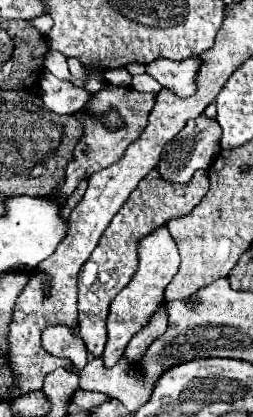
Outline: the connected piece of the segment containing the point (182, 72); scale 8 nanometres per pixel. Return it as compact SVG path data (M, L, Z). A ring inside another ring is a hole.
M197 55L189 57L185 61L157 59L147 67L147 75L151 75L165 89L177 93L177 97L191 97L195 69L199 69L199 67L201 67L201 57L197 57Z

